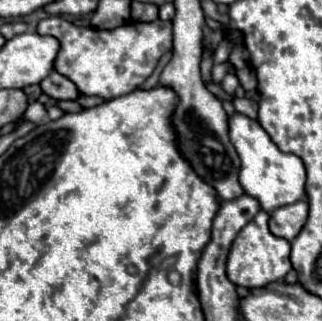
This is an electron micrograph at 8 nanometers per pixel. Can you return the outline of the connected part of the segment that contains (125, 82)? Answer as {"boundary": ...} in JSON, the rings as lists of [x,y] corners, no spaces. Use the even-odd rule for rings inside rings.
{"boundary":[[[47,17],[37,25],[37,33],[53,35],[61,41],[61,51],[55,59],[55,71],[69,77],[81,95],[115,99],[135,91],[157,67],[165,51],[173,43],[173,27],[161,19],[153,23],[127,23],[113,31],[75,27],[61,17]]]}

